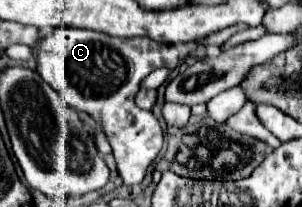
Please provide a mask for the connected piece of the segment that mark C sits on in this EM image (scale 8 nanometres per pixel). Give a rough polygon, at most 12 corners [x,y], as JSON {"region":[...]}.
{"region":[[56,28],[38,74],[106,134],[124,184],[164,144],[134,102],[178,48]]}

